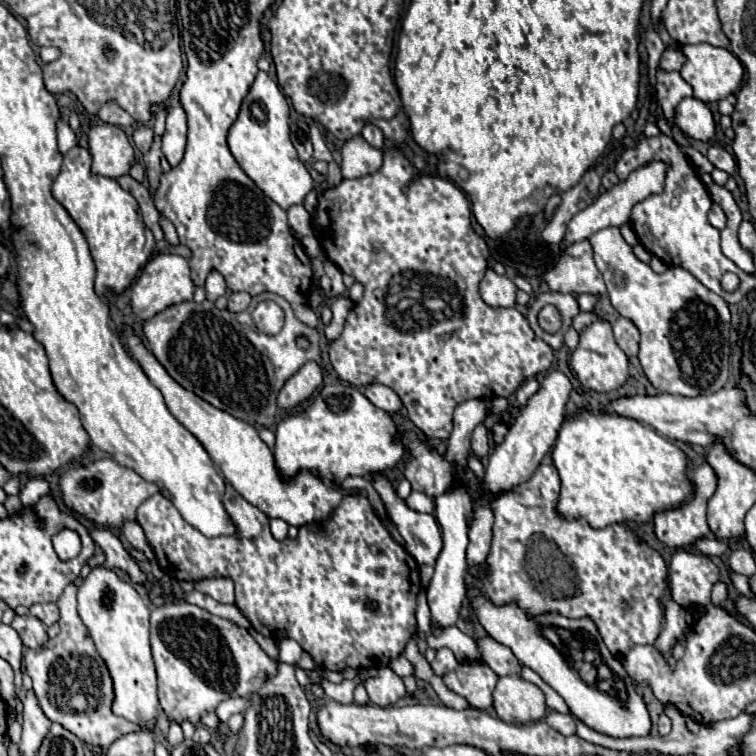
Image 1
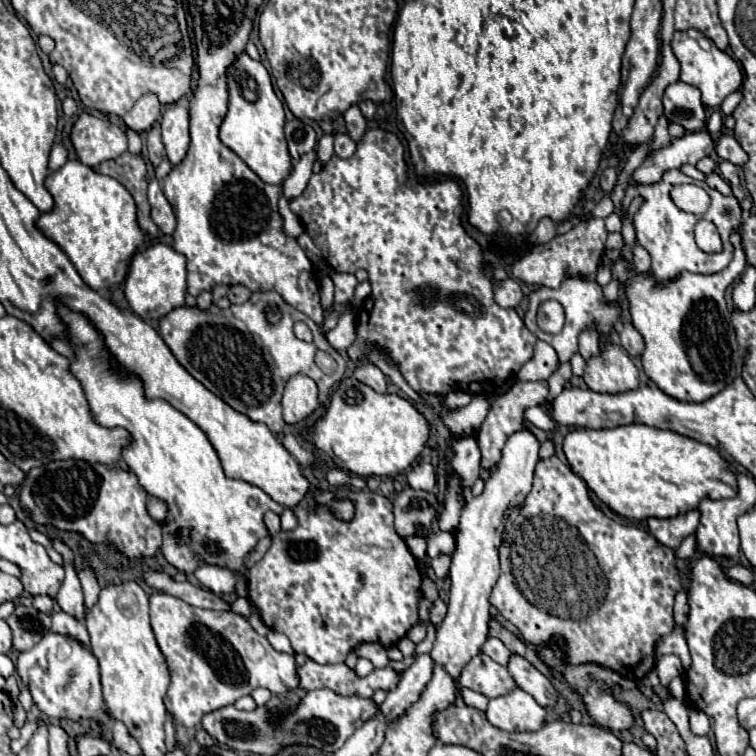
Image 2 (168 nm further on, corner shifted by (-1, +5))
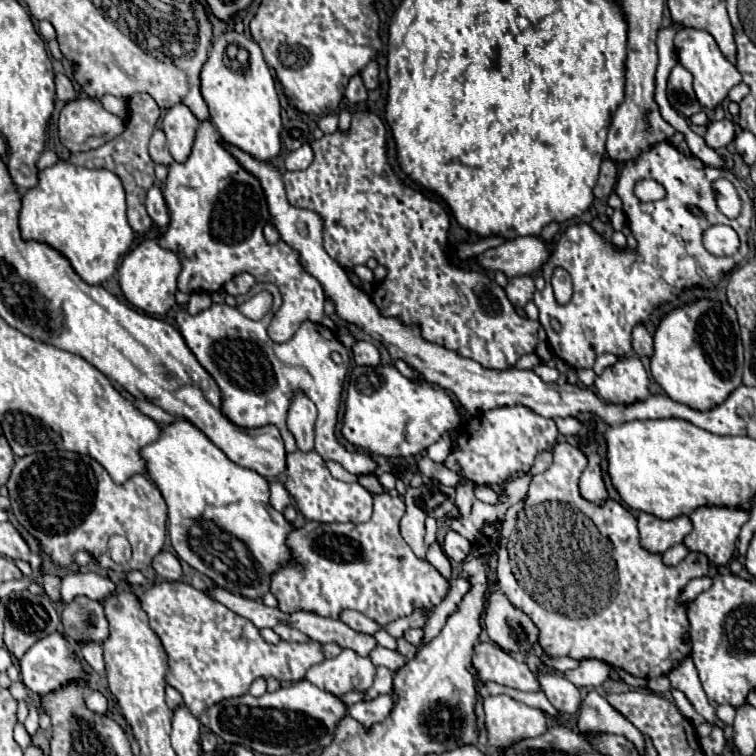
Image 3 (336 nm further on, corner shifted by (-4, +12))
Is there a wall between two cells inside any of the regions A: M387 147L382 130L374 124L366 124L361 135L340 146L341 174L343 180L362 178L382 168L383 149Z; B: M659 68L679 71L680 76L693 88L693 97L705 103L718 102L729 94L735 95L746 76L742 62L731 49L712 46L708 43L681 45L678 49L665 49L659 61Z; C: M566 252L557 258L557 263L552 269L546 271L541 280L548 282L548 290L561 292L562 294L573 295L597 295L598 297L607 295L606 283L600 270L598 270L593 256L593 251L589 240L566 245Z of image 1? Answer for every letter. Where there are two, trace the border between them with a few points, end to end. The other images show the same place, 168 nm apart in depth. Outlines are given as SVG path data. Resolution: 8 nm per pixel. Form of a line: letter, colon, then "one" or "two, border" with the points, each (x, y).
A: two, border (361, 135), (368, 143), (382, 151)
B: two, border (680, 48), (685, 58), (680, 70)
C: one

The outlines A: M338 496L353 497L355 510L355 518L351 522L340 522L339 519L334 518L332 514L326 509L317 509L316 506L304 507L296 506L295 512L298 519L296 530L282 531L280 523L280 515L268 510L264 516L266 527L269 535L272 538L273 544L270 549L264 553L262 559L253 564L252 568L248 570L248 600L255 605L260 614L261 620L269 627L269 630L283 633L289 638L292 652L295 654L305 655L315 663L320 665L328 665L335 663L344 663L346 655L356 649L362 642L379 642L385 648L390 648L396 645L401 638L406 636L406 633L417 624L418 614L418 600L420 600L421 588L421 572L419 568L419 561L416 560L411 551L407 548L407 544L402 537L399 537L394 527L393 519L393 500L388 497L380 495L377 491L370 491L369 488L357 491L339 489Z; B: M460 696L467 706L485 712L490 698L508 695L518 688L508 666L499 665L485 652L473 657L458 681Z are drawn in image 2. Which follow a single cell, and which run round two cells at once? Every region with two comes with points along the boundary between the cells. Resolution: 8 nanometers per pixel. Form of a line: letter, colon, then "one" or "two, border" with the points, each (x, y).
A: one
B: two, border (461, 687), (476, 690), (489, 698)

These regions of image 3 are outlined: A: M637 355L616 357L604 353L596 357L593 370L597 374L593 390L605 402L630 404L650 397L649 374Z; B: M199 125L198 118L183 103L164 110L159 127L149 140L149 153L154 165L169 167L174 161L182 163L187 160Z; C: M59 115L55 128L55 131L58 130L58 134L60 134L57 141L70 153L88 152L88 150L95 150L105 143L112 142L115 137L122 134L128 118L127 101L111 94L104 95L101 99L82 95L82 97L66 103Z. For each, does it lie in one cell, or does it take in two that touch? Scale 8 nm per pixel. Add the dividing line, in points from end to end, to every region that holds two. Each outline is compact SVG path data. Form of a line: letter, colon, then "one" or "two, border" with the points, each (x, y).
A: two, border (618, 357), (613, 364), (608, 365), (597, 375)
B: two, border (159, 126), (165, 136), (169, 153), (175, 160)
C: two, border (99, 99), (99, 102), (107, 111), (125, 120)

